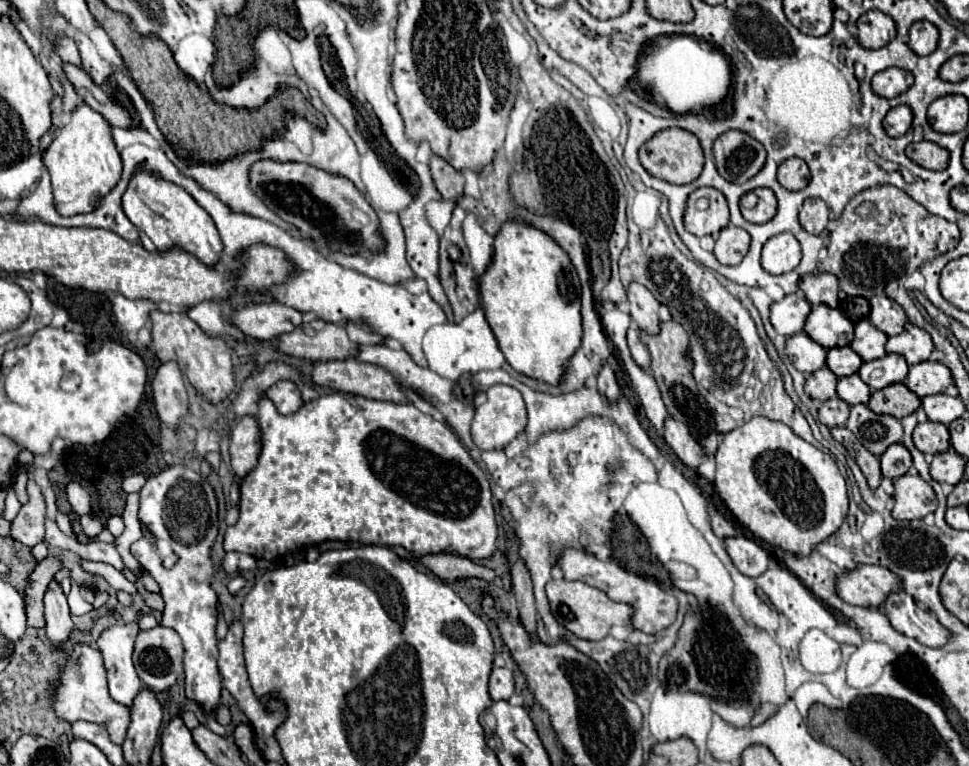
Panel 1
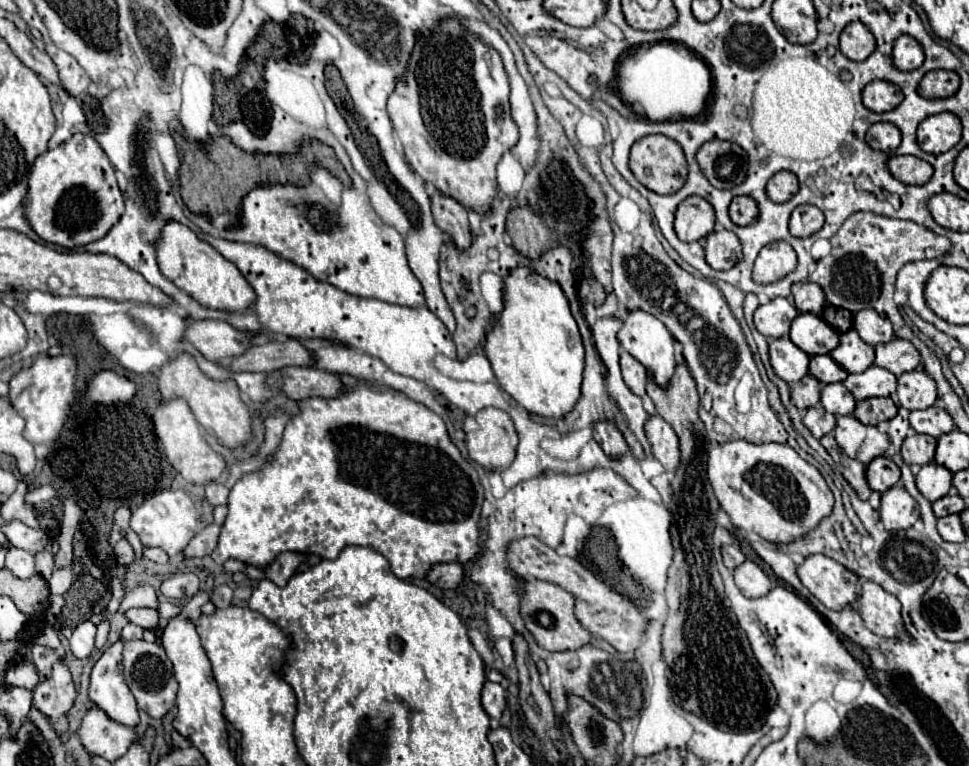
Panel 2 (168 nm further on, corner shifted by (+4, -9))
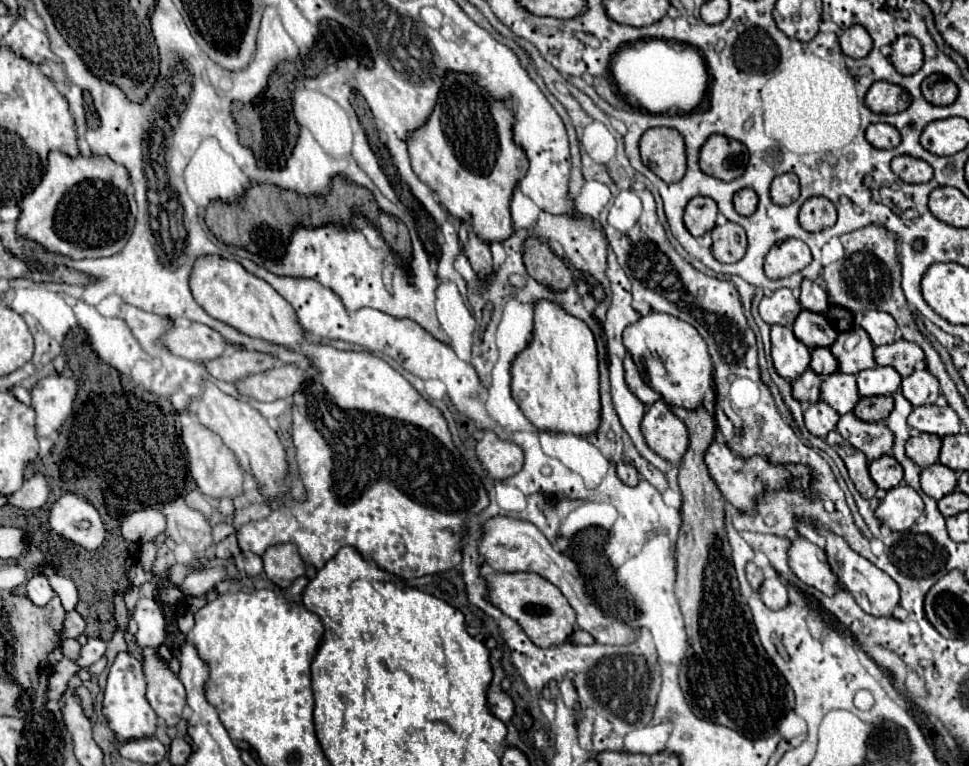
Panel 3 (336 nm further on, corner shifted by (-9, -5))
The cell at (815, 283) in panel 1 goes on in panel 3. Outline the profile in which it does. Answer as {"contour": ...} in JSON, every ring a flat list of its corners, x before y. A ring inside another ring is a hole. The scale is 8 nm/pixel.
{"contour":[[805,278,801,284,799,302,803,308,807,308,811,312,819,312,819,314,827,312,827,306,829,306,827,292,815,280,809,280,809,278]]}

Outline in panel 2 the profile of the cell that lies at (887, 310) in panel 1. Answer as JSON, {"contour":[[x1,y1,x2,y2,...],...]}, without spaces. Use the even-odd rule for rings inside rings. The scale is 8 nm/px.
{"contour":[[866,308,866,310,856,312,852,326,858,332,858,336,870,346,890,342,894,338,894,330,890,326,890,320,884,318,882,314,878,314,874,308]]}

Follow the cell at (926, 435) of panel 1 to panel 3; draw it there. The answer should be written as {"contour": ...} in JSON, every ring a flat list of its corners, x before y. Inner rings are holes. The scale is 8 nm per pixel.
{"contour":[[915,434,905,444,907,456,921,468,927,468,939,460,941,438,937,434]]}

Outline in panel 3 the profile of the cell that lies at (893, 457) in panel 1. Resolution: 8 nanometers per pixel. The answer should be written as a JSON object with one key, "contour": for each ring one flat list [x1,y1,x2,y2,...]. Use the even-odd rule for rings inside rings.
{"contour":[[883,456,869,464,869,474,879,488,891,490,903,480,903,466,899,466,893,456]]}

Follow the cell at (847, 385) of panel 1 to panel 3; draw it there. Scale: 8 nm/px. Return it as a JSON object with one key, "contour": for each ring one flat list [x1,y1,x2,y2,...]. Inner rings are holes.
{"contour":[[831,374,827,378,823,378,823,386,821,386,821,400,825,400,831,408,835,408,839,414,847,414,851,412,857,402,859,402,859,390,857,390,857,382,853,374]]}

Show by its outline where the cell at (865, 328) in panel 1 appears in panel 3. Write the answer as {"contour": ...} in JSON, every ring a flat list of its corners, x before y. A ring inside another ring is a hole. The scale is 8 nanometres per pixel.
{"contour":[[863,328,841,332,829,350,837,358,839,370,845,374,859,374,861,370,875,368,875,346,871,338,867,338,867,332]]}

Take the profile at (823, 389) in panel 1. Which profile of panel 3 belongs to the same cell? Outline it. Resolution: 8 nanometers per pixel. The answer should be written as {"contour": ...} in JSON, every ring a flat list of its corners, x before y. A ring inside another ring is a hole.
{"contour":[[807,368,795,382,793,382,793,396,799,402,817,402,819,400,819,386,821,376,815,374,811,368]]}

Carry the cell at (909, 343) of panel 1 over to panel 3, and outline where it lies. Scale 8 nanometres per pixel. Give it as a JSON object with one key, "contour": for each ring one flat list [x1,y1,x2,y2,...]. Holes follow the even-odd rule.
{"contour":[[903,338,875,348,875,362,879,366,893,366,901,376,913,374,915,364,921,360,925,360,923,350,915,342,907,342]]}

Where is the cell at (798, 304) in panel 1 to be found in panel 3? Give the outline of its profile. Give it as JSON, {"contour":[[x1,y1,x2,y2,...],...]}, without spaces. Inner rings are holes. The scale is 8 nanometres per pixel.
{"contour":[[789,288,775,290,773,296,765,296,759,304,759,314,769,326,791,326,791,322,795,322,795,318,799,316,799,310,799,300]]}

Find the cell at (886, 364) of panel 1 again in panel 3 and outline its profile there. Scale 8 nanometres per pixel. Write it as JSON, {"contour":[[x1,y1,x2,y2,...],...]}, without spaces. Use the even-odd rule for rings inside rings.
{"contour":[[875,366,857,374,857,388,861,396,895,394,901,388,901,374,891,366]]}

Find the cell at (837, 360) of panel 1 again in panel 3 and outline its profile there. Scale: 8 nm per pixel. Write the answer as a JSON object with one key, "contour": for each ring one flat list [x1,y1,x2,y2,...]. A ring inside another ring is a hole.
{"contour":[[815,348,811,352,811,368,819,374,819,376,829,376,839,372,839,362,837,358,831,354,829,348]]}

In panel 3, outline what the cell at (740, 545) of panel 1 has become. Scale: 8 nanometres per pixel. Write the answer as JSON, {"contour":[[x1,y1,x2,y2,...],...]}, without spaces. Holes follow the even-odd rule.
{"contour":[[777,576,763,580,763,584,759,588,759,596,765,602,765,606,771,610,783,608,787,604,787,588]]}

